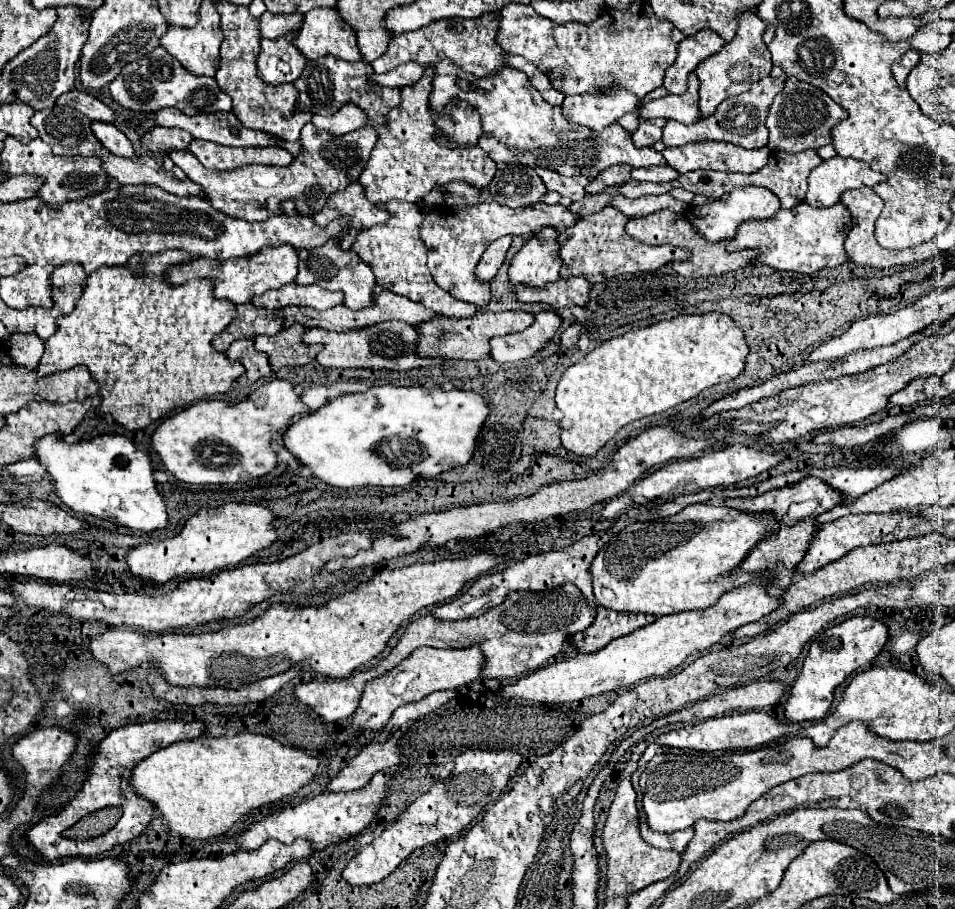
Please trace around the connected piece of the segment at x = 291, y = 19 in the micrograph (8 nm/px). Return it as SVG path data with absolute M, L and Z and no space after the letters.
M264 12L260 18L260 32L264 38L278 38L284 36L290 30L298 30L302 26L302 14L288 14L288 16L278 16Z

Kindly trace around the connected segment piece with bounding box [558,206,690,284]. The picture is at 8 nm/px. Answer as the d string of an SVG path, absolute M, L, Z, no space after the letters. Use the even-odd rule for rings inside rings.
M608 206L600 212L594 212L590 216L584 216L584 220L576 222L572 228L566 228L560 232L558 240L562 244L560 258L562 258L562 278L570 276L586 276L586 280L604 282L608 278L620 276L620 274L636 274L636 272L654 272L666 264L672 264L674 260L690 260L690 252L678 246L648 246L640 240L634 240L632 236L626 236L626 220L620 210L614 206Z

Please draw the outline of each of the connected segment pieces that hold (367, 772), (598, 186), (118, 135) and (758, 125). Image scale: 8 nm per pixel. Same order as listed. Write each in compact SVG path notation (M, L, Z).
M372 742L364 746L360 754L350 758L350 762L338 772L338 776L328 782L326 792L348 792L362 788L372 778L372 774L394 764L400 764L400 752L396 748L396 742Z
M614 164L610 168L606 168L604 172L600 172L594 180L590 180L590 184L586 186L586 192L588 194L598 194L610 186L616 186L616 184L622 184L628 180L630 176L630 166L626 164Z
M94 120L90 124L90 128L92 128L94 136L102 142L102 146L106 146L112 154L116 154L116 156L134 156L132 142L114 124L102 124L102 122Z
M764 76L758 80L756 86L752 86L748 92L742 92L738 96L730 96L726 102L722 102L716 112L708 118L702 118L694 124L678 124L674 120L668 120L662 132L662 142L666 146L682 146L688 142L698 142L698 140L722 140L722 142L732 142L742 148L762 148L768 144L768 128L766 128L766 114L770 110L770 104L774 96L784 88L784 80Z

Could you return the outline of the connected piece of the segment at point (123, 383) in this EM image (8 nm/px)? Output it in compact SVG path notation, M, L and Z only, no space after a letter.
M166 250L166 252L158 252L158 256L134 256L134 260L130 260L122 268L98 268L98 270L94 270L86 278L86 288L84 288L84 292L82 292L82 296L78 300L78 306L74 306L74 312L70 312L66 316L60 316L58 318L56 334L46 340L46 350L44 350L44 356L42 356L40 366L38 366L38 376L48 376L48 374L54 374L54 372L68 370L68 368L74 368L78 364L84 364L86 368L90 368L92 378L102 384L102 388L100 388L102 404L98 404L98 414L106 414L106 412L112 414L114 420L118 424L122 424L126 430L142 430L148 424L152 424L154 420L166 416L168 412L180 410L180 408L188 406L194 400L200 400L200 398L206 398L206 396L230 390L232 382L240 374L244 374L244 368L242 368L242 364L238 364L238 360L230 362L230 358L226 354L214 350L212 348L212 340L214 340L214 336L218 336L218 332L222 332L230 324L230 320L234 320L236 304L230 304L230 300L218 300L214 296L214 280L202 280L202 278L194 280L194 282L186 280L186 284L182 284L182 286L174 286L174 284L170 284L166 280L166 272L172 266L178 266L178 264L184 264L184 262L194 262L194 260L196 260L196 256L186 256L186 252Z

